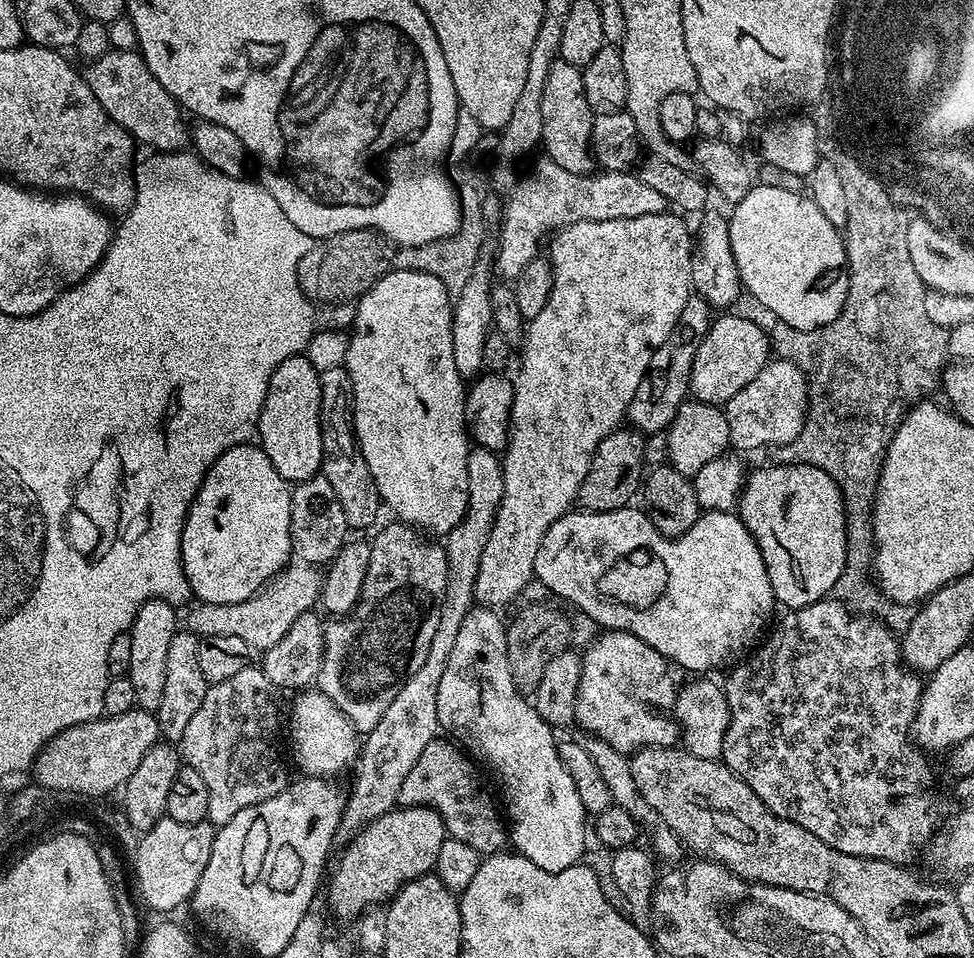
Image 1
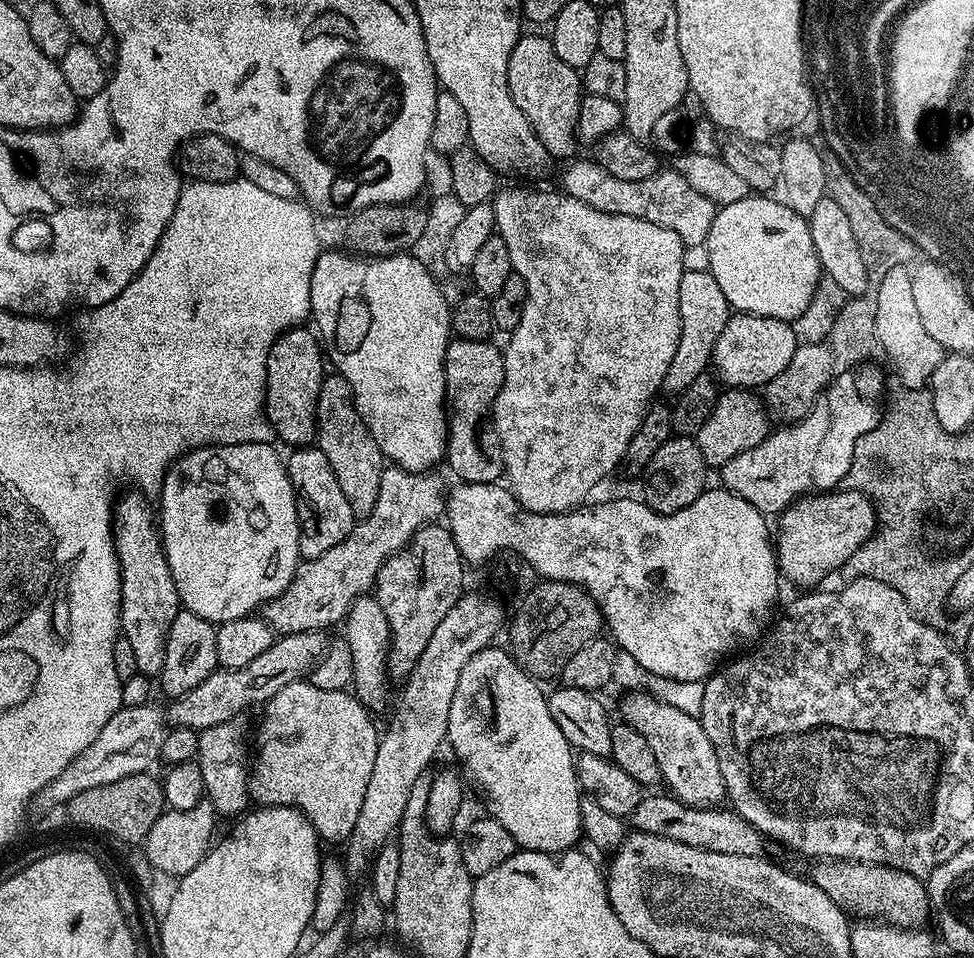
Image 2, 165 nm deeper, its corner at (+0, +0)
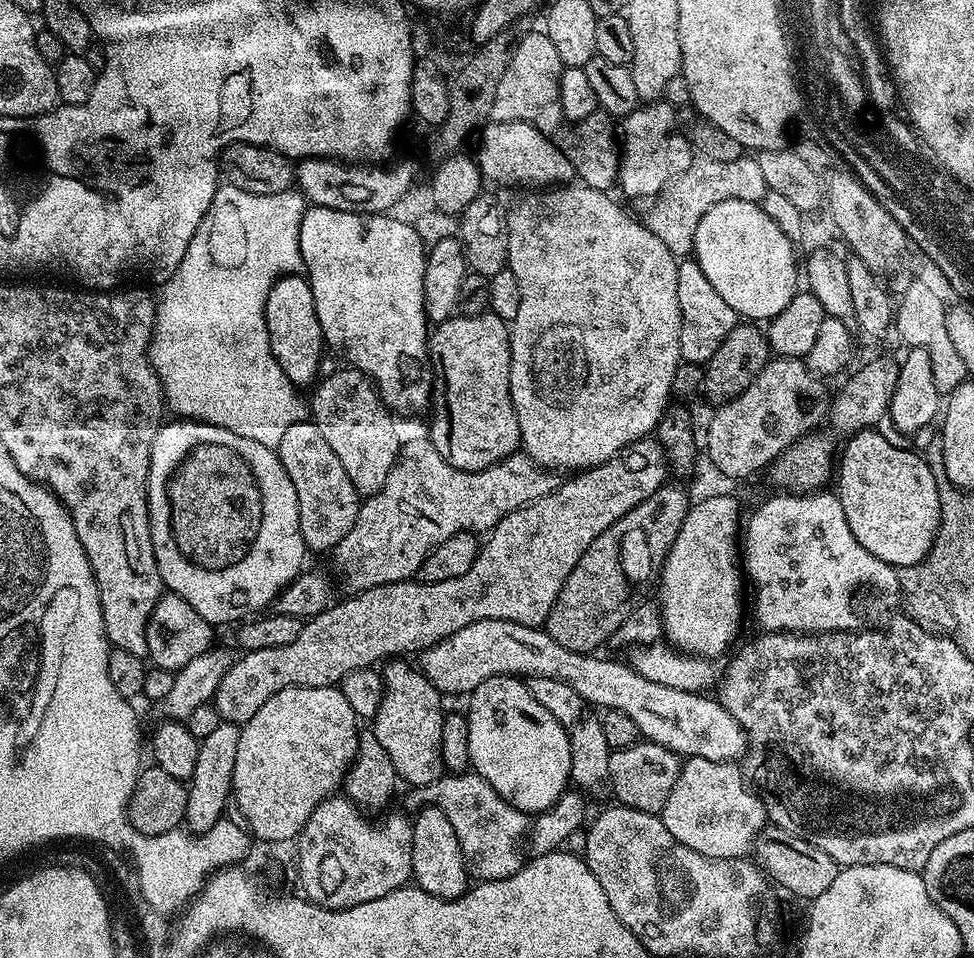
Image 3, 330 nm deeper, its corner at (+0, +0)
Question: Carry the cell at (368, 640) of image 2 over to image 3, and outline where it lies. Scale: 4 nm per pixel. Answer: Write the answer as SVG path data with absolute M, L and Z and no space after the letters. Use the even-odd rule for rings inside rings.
M392 658L383 665L384 693L375 716L371 717L370 731L378 738L378 743L384 747L386 754L390 754L390 762L394 762L397 777L403 783L405 780L405 785L416 788L426 786L445 775L446 769L442 762L442 722L446 712L445 709L440 709L442 693L425 678L415 663L407 664L408 662L404 658Z

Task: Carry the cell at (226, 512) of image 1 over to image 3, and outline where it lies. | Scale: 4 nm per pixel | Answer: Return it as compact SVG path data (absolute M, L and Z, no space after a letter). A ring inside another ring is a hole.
M176 418L173 421L173 424L161 423L159 430L156 431L156 437L152 440L148 458L148 525L154 546L154 558L158 562L160 577L167 591L178 594L186 602L190 602L190 606L194 606L194 610L202 614L206 622L214 626L232 623L235 625L253 614L263 613L267 609L264 607L267 604L271 605L284 591L284 587L292 583L305 567L306 549L300 533L298 494L294 494L294 482L290 482L279 455L273 449L262 446L262 442L250 442L250 438L234 434L234 430L226 430L222 426L214 426L201 420Z

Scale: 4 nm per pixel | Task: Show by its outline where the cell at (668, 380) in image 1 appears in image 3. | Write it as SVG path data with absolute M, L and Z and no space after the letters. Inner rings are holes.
M684 258L677 263L678 270L678 310L680 311L680 359L685 364L705 365L708 359L726 342L726 334L734 330L738 322L736 311L730 302L722 299L722 294L710 286L710 278L702 274L699 264L695 259Z

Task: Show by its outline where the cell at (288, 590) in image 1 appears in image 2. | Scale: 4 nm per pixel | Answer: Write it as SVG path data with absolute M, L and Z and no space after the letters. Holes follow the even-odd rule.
M399 466L385 467L382 474L382 486L378 490L378 502L374 502L374 510L369 516L363 517L359 522L353 523L347 538L338 542L326 554L313 560L304 560L296 568L294 578L278 598L268 601L262 608L262 619L272 627L273 633L280 636L302 634L317 630L328 630L331 624L339 625L348 615L350 606L359 596L373 591L378 570L395 552L401 552L412 542L413 536L421 528L433 523L437 518L443 517L446 512L446 487L438 477L428 472L408 472Z

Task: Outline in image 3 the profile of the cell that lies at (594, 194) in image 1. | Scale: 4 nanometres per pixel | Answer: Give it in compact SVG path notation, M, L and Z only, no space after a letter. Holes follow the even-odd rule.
M745 154L734 158L734 162L714 162L710 158L702 156L693 159L691 166L681 176L677 176L676 179L671 180L660 191L660 195L649 203L652 205L649 206L648 213L642 216L642 223L651 232L658 234L658 238L662 238L662 242L666 242L668 249L677 258L688 258L693 255L696 246L698 222L702 222L702 218L706 218L706 214L710 214L710 210L714 210L714 206L718 206L727 200L741 200L742 202L750 202L751 204L760 204L763 201L764 195L768 192L766 178L762 176L762 170L759 168L758 162L751 155Z

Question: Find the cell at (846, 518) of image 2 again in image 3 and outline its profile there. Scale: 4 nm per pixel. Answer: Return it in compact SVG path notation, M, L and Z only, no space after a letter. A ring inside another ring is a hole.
M865 430L849 435L844 448L844 473L840 476L838 495L846 510L846 522L850 522L850 532L874 558L891 564L899 570L909 568L928 557L932 543L936 541L936 531L940 528L940 491L938 476L932 471L931 463L923 460L908 448L891 444L880 430Z

